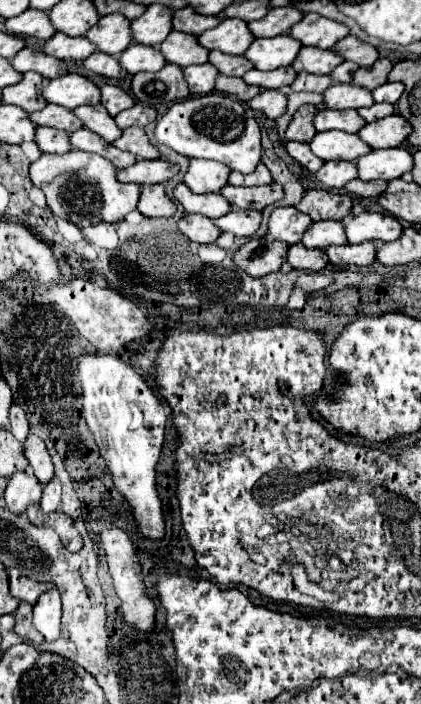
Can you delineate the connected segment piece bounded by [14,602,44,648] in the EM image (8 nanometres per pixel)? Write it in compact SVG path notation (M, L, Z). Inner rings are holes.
M20 602L18 610L16 610L16 626L14 632L22 638L26 638L30 644L42 648L44 646L44 636L38 634L38 630L32 626L32 604Z

